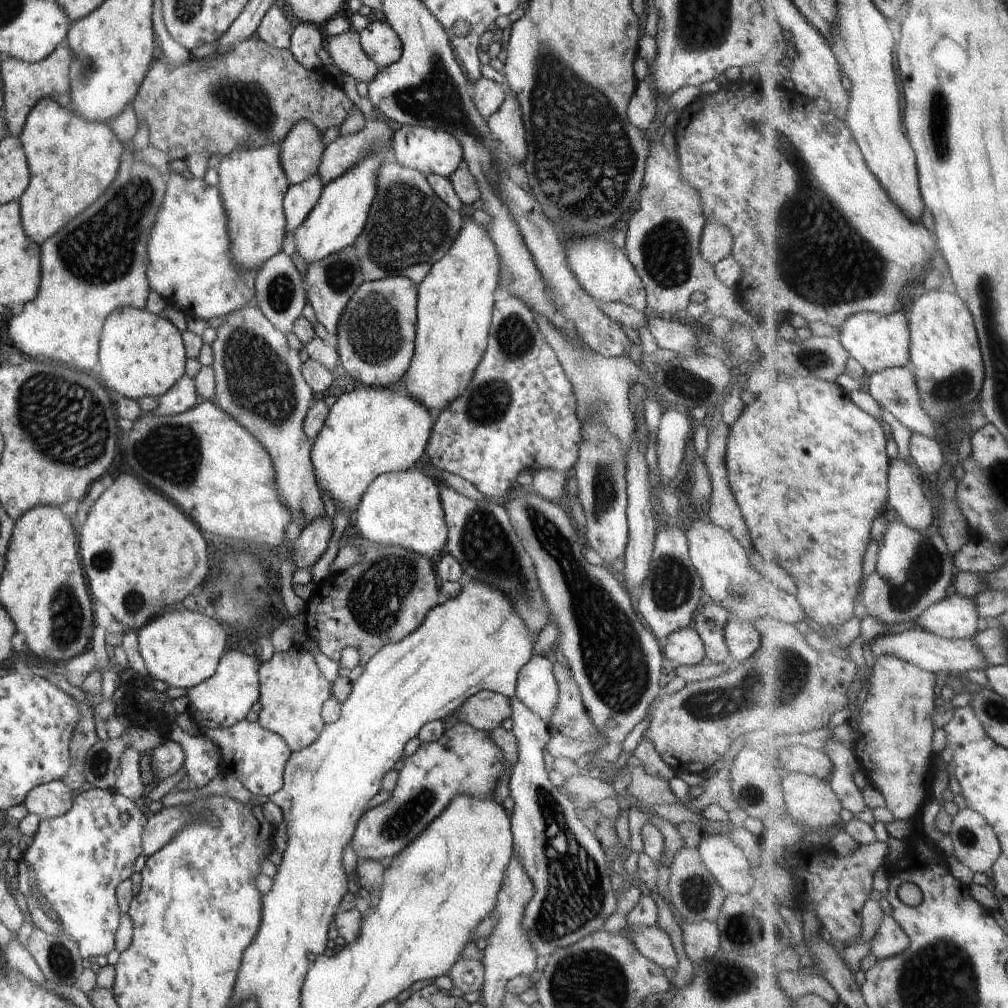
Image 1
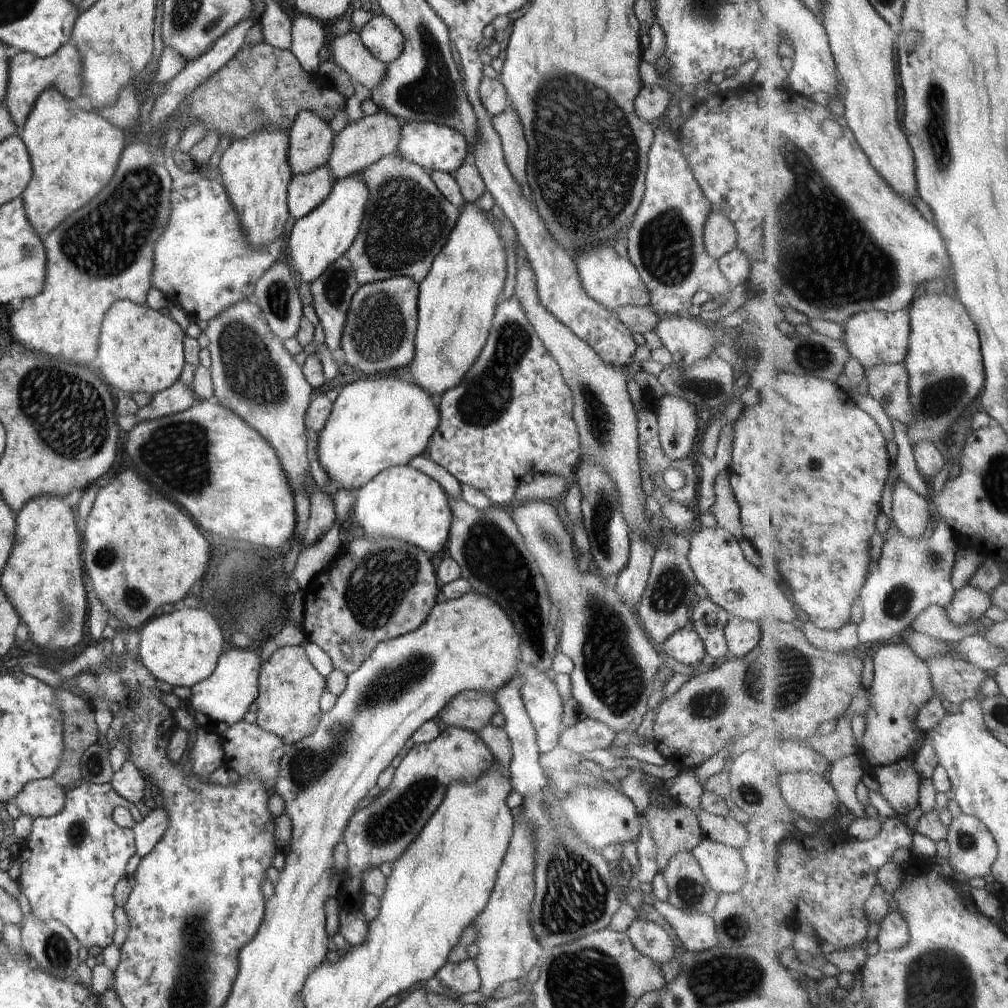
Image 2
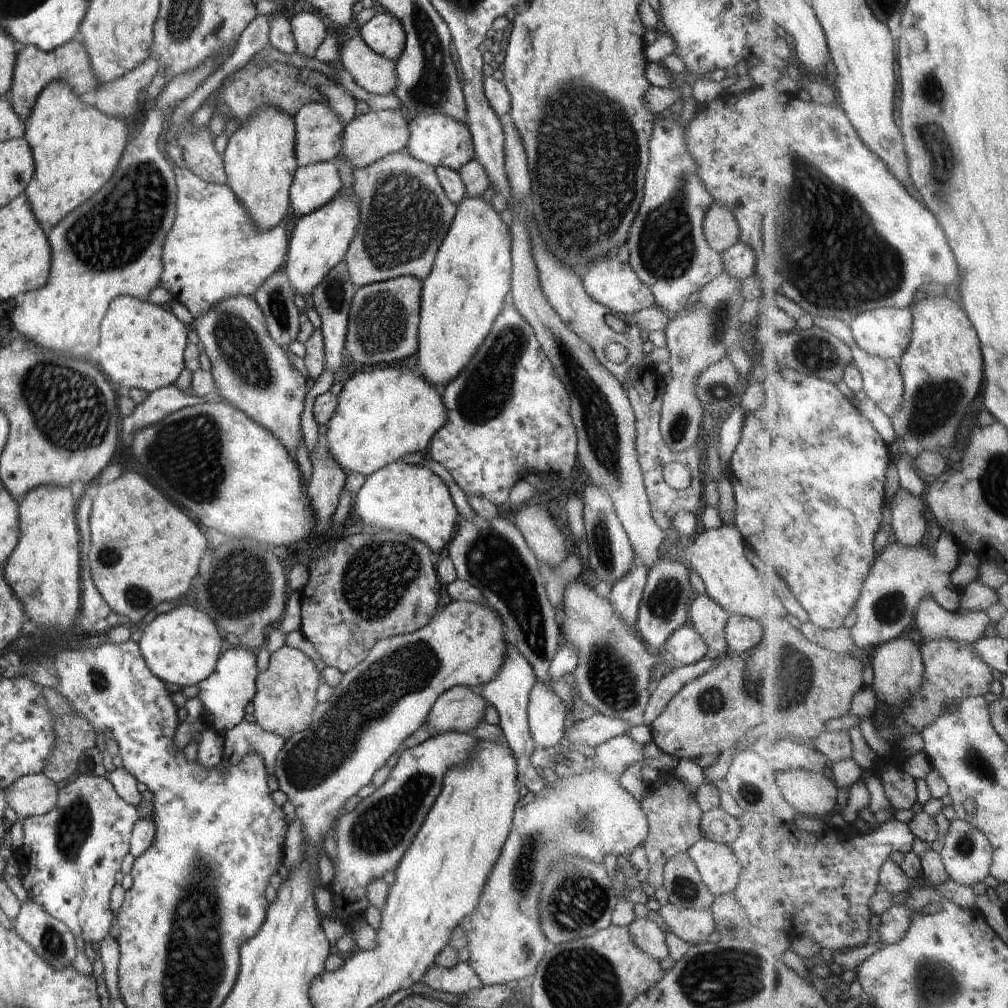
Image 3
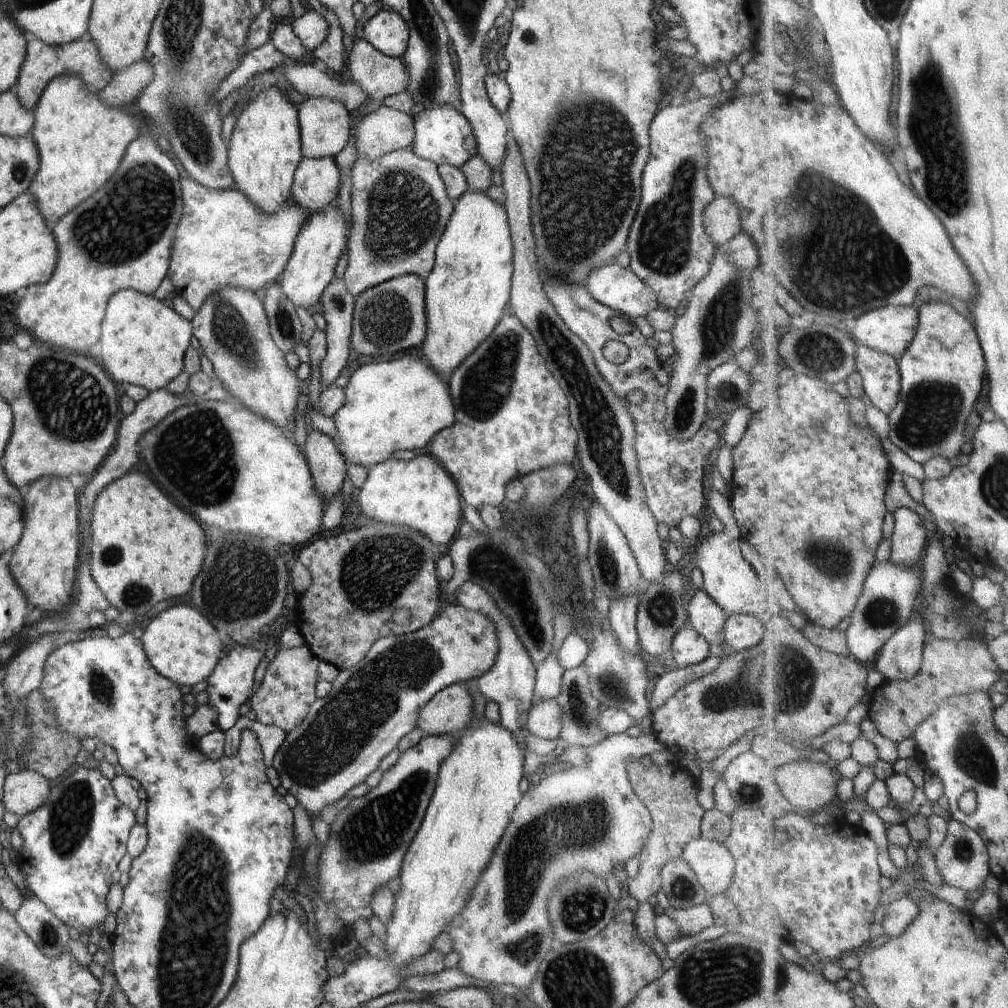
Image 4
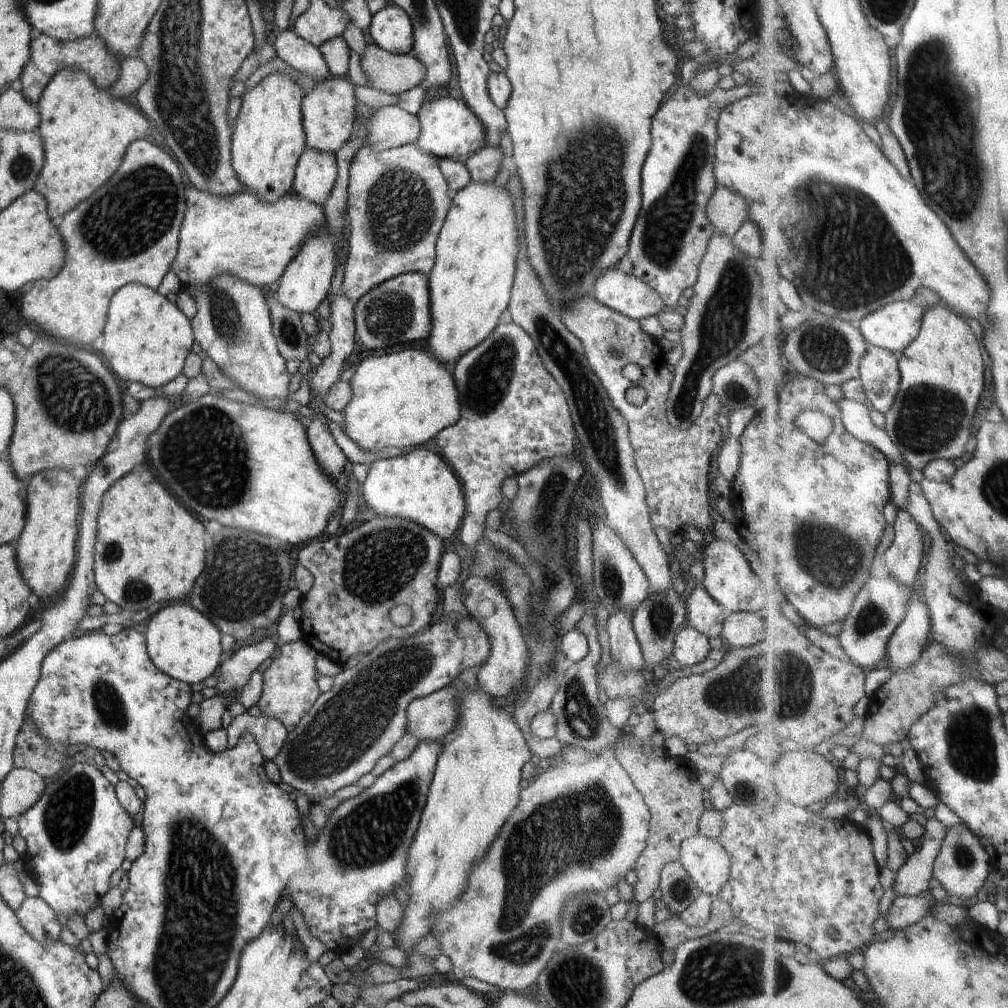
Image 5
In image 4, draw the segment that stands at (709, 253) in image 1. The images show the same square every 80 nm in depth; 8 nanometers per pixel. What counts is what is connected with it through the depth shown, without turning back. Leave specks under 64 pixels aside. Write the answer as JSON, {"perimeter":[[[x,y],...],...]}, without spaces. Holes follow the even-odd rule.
{"perimeter":[[[716,197],[703,212],[706,234],[714,246],[722,247],[741,233],[736,205],[726,197]]]}

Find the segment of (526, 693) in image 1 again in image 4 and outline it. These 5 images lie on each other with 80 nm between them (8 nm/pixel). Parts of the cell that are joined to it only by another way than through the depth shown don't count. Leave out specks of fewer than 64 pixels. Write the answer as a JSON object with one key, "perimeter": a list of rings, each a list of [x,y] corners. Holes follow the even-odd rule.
{"perimeter":[[[542,699],[529,708],[526,730],[544,741],[559,741],[561,714],[556,699]]]}

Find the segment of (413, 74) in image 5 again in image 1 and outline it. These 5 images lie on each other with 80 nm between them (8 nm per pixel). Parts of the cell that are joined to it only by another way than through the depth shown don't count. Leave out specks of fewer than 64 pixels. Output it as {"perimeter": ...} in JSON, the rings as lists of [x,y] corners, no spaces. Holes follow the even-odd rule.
{"perimeter":[[[344,32],[339,36],[326,38],[324,46],[332,58],[333,64],[342,73],[354,77],[357,81],[370,83],[378,73],[378,67],[361,50],[358,32]]]}

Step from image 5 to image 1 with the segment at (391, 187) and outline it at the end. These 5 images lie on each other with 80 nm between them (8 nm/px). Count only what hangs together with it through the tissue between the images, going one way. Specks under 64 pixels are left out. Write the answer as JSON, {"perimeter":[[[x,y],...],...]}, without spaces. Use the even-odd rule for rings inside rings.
{"perimeter":[[[391,158],[384,160],[382,166],[378,168],[376,184],[378,188],[376,188],[376,196],[368,210],[366,226],[354,244],[356,254],[360,258],[360,270],[362,270],[364,282],[398,276],[412,280],[413,284],[421,284],[428,277],[434,264],[440,258],[444,258],[448,250],[452,248],[458,236],[458,230],[462,230],[462,216],[438,198],[438,194],[432,190],[430,182],[422,172],[400,166]]]}

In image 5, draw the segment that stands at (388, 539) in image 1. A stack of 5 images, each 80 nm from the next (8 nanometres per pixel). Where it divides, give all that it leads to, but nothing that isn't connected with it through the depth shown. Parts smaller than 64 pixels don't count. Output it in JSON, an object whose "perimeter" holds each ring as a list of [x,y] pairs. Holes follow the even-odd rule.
{"perimeter":[[[424,446],[414,447],[409,453],[400,457],[378,459],[368,465],[366,481],[361,484],[361,502],[372,508],[380,517],[398,517],[408,519],[423,526],[443,541],[450,538],[461,526],[461,520],[467,513],[466,501],[459,478],[451,466],[438,453],[426,450]]]}

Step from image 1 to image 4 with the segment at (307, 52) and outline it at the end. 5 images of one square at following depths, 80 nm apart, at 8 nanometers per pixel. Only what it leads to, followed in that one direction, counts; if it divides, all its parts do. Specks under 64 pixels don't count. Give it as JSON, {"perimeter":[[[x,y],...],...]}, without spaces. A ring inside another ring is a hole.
{"perimeter":[[[312,9],[295,18],[291,27],[308,53],[313,53],[315,48],[326,40],[329,33],[328,21]]]}

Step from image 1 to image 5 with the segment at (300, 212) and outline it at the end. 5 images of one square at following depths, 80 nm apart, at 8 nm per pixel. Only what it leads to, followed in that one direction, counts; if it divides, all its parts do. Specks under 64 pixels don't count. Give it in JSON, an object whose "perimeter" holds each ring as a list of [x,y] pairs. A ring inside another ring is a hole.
{"perimeter":[[[306,147],[295,167],[295,194],[322,207],[337,181],[335,155]]]}

